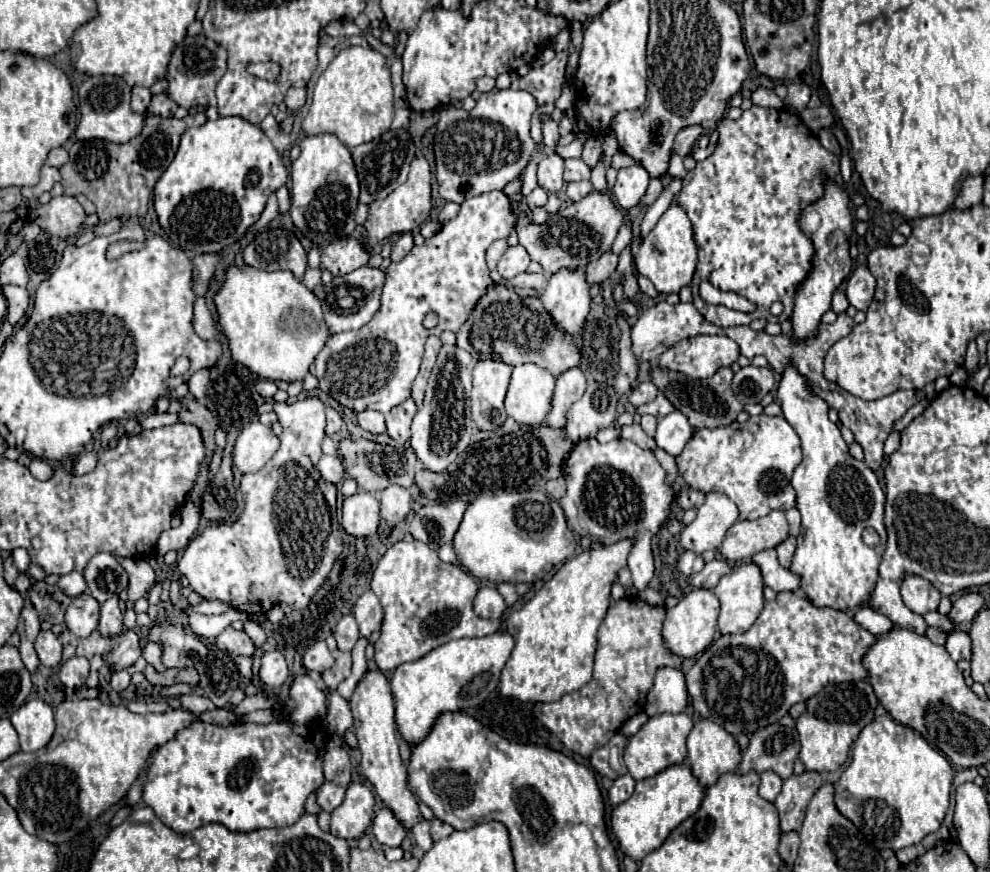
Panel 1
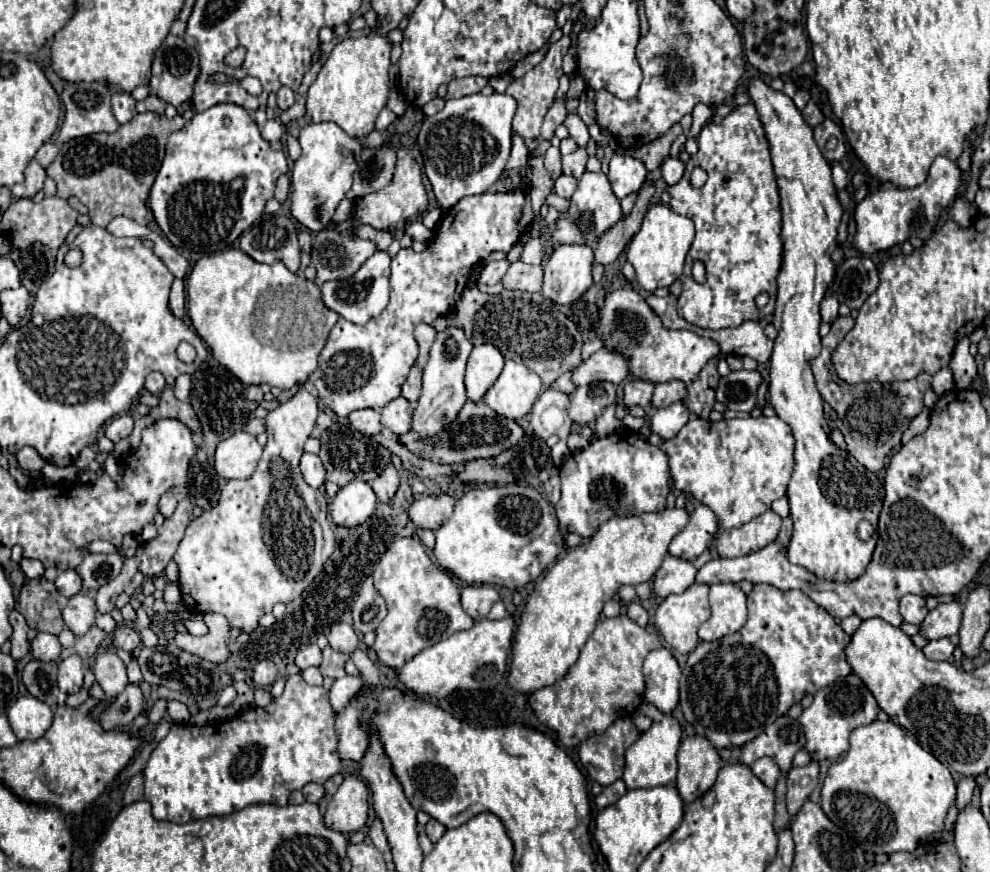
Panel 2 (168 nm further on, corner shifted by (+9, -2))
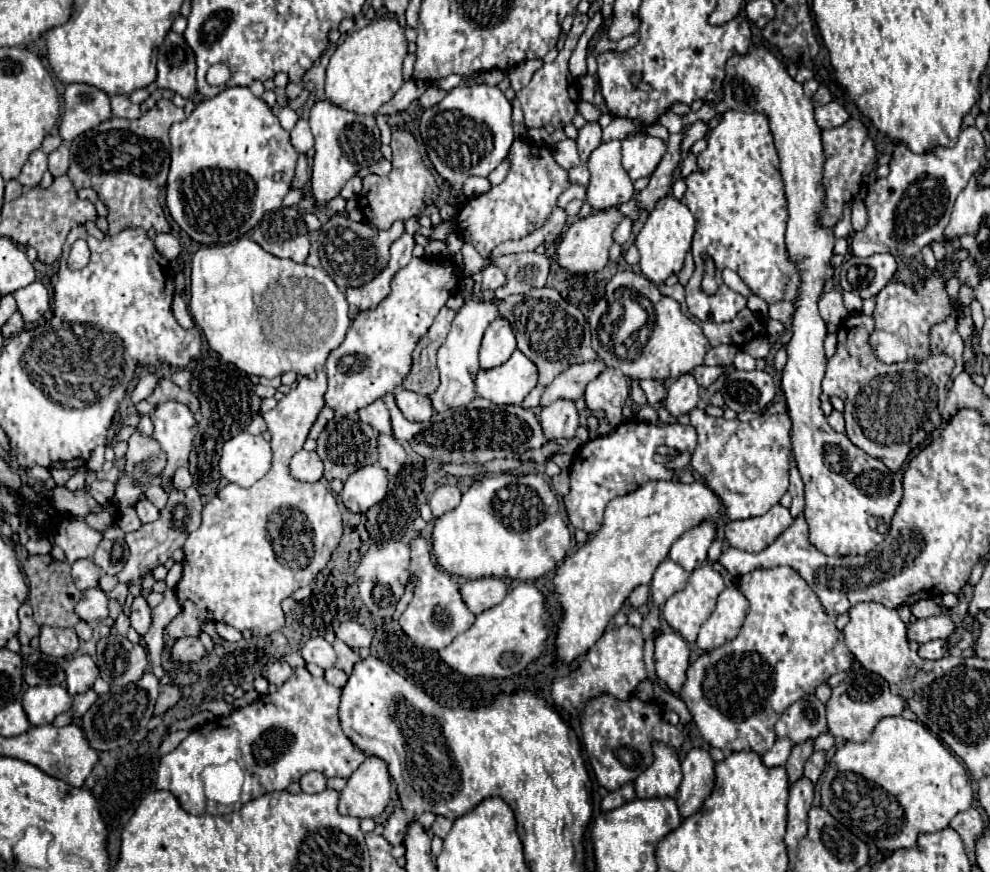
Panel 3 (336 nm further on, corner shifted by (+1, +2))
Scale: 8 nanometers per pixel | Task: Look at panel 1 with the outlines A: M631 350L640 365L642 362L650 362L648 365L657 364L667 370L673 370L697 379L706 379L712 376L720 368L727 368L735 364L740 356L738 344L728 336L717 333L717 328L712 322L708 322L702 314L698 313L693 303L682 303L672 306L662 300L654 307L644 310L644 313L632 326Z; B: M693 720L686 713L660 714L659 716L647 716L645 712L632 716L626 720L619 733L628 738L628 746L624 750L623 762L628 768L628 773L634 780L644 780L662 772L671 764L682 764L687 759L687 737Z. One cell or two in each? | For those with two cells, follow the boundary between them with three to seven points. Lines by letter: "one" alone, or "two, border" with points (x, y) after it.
A: two, border (716, 333), (711, 335), (694, 335), (682, 339), (666, 349), (656, 360), (656, 363)
B: two, border (648, 716), (638, 728), (628, 739)

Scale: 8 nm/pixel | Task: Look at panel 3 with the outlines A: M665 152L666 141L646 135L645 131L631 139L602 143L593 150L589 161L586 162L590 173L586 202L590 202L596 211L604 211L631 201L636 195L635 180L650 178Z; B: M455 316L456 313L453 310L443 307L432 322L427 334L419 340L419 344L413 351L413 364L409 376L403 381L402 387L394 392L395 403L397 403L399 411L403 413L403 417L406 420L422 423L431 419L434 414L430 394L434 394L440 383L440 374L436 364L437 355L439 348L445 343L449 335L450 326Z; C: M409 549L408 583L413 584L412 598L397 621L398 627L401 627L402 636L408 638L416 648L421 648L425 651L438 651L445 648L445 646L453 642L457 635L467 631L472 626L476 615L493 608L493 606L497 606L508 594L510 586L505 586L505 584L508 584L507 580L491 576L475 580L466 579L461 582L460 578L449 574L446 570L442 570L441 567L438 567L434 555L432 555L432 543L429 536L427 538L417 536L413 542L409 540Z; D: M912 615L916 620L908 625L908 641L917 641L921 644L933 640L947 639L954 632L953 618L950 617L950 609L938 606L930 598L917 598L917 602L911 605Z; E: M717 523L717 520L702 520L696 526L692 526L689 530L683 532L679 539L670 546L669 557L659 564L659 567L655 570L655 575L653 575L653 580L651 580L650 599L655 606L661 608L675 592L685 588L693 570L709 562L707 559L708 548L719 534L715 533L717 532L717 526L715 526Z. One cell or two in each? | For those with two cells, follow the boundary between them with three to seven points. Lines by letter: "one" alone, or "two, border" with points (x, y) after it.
A: two, border (622, 141), (621, 165), (633, 182)
B: two, border (401, 388), (415, 391), (429, 395)
C: two, border (461, 582), (459, 585), (460, 596), (475, 615)
D: two, border (944, 608), (935, 615), (916, 619)
E: two, border (669, 557), (680, 564), (691, 572)

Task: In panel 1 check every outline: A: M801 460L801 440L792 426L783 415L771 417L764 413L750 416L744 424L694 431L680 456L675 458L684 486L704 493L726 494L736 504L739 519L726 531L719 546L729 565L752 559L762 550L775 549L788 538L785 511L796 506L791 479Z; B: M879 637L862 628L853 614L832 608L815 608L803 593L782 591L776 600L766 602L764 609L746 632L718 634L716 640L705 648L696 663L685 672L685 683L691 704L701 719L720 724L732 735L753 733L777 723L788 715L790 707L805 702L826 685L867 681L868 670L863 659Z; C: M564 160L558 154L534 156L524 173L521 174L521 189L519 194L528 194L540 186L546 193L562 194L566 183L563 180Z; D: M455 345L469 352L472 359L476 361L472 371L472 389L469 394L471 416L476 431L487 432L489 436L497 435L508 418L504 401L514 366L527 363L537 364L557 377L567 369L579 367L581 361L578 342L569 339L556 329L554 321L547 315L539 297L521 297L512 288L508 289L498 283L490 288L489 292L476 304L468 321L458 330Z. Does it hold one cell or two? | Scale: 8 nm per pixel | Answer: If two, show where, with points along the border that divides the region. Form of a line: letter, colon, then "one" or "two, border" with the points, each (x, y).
A: two, border (784, 512), (779, 509), (773, 509), (766, 515), (756, 519), (739, 519)
B: one
C: two, border (540, 156), (536, 163), (537, 184)
D: two, border (476, 361), (480, 359), (497, 359), (512, 367)

